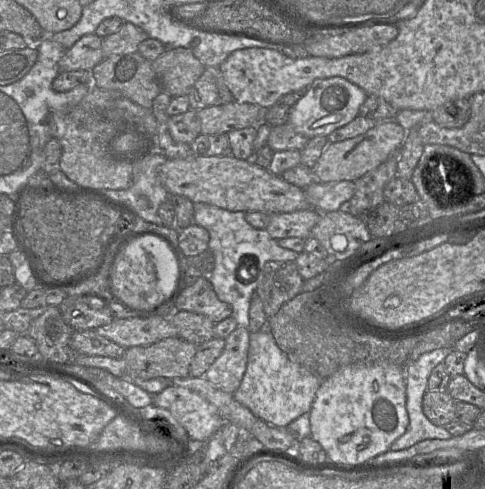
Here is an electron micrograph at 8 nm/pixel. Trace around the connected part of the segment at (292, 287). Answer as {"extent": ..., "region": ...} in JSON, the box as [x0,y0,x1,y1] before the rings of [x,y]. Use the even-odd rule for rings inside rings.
{"extent":[256,261,304,319],"region":[[[269,261],[258,267],[256,280],[256,294],[262,300],[267,319],[298,295],[304,283],[296,269],[295,261]]]}

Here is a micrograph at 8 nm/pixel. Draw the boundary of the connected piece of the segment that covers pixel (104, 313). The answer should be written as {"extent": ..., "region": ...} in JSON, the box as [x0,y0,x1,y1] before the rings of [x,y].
{"extent":[58,295,114,331],"region":[[[96,295],[67,296],[58,307],[73,331],[96,329],[114,320],[108,302]]]}

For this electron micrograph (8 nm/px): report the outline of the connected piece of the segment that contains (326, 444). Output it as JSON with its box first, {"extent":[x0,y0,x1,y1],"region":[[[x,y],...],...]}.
{"extent":[309,364,408,468],"region":[[[351,364],[321,381],[309,412],[311,438],[326,451],[329,461],[338,467],[363,468],[371,459],[390,450],[392,443],[408,428],[406,387],[403,367],[395,364]]]}

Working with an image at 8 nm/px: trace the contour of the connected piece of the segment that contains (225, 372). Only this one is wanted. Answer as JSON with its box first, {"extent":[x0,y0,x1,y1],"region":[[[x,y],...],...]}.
{"extent":[204,327,250,394],"region":[[[237,327],[225,339],[221,355],[214,361],[204,377],[218,389],[234,394],[246,372],[250,332]]]}

